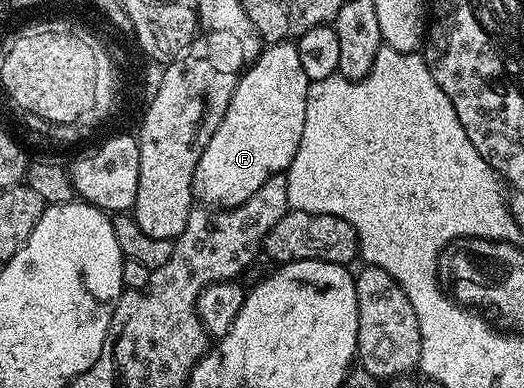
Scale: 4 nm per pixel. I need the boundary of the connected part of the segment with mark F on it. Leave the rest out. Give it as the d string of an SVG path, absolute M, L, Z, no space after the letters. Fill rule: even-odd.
M294 41L272 42L260 49L258 58L240 73L229 108L225 108L225 116L221 124L217 124L217 132L213 132L213 140L205 144L205 152L201 152L201 160L197 160L191 193L198 201L199 198L203 201L200 203L204 207L230 208L245 204L245 200L265 184L265 180L291 167L305 132L308 85L305 68L301 68L299 47Z

